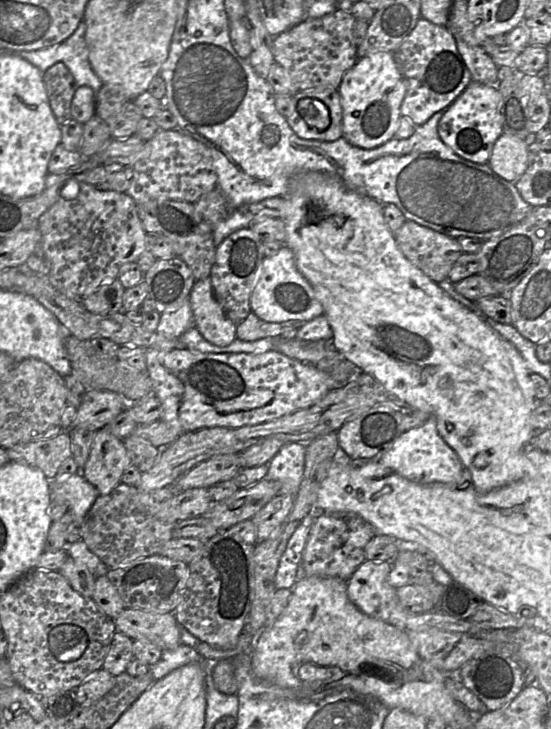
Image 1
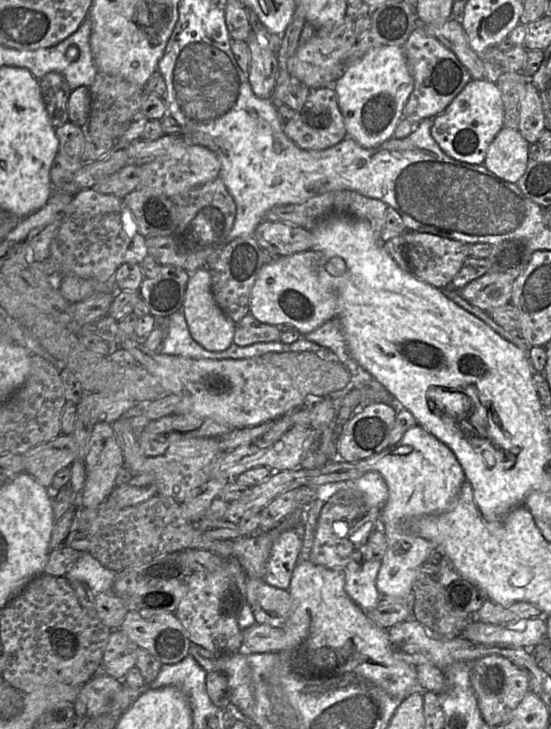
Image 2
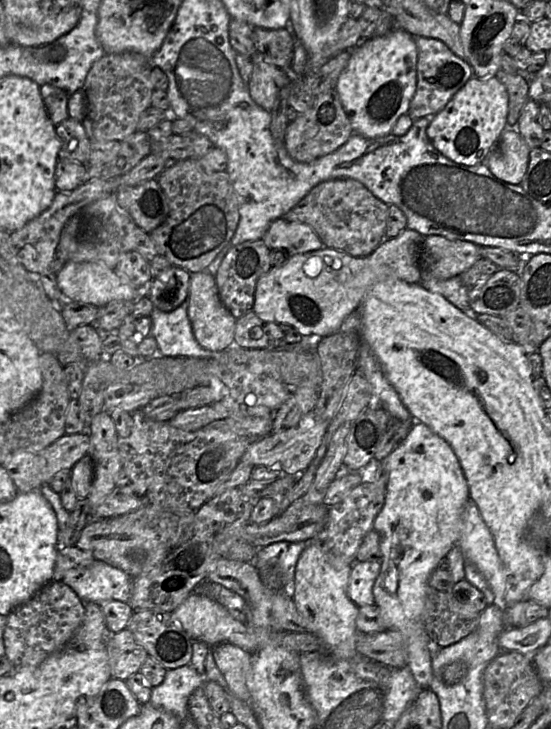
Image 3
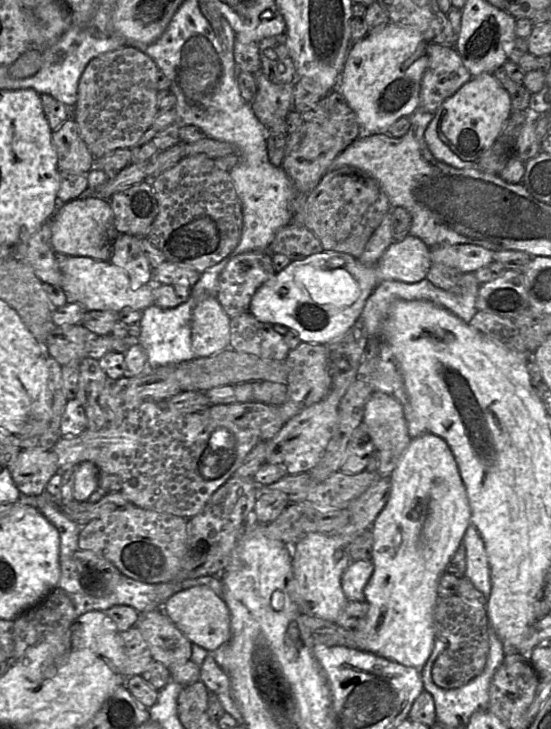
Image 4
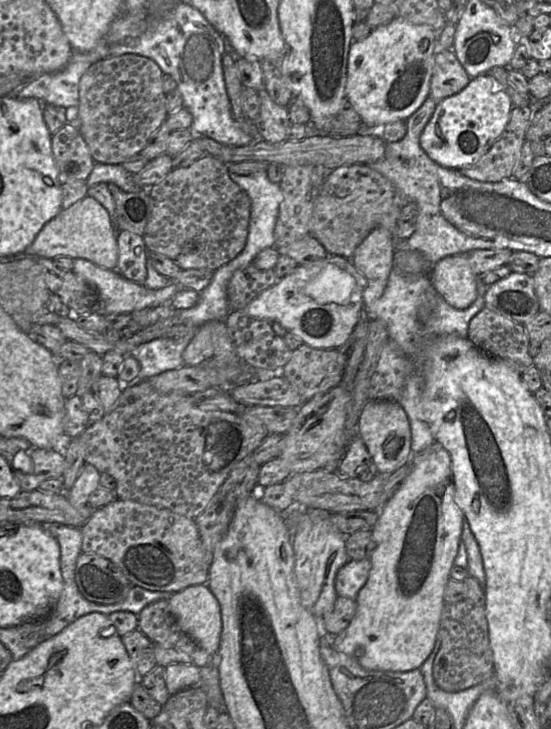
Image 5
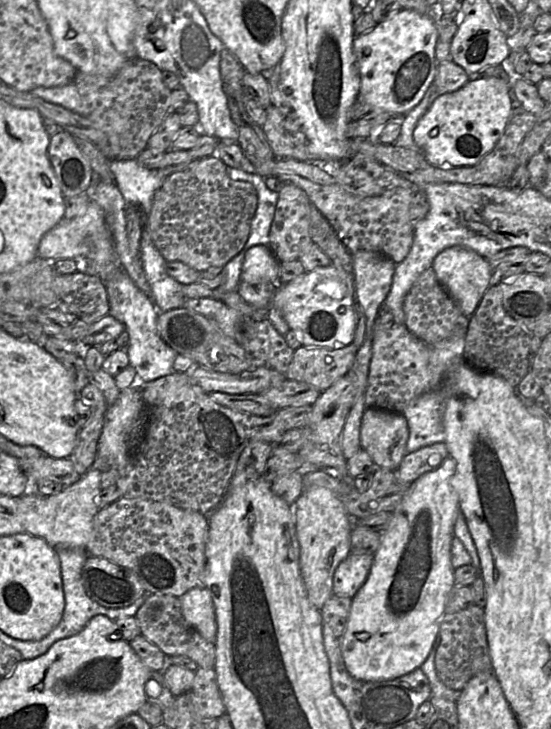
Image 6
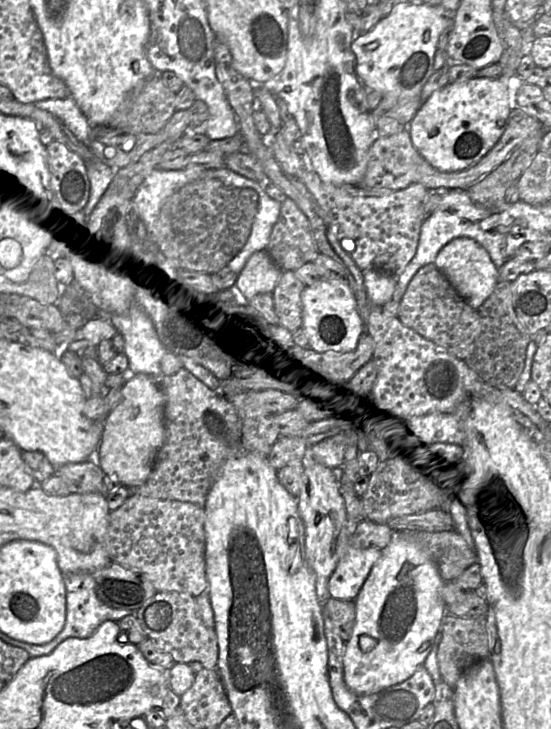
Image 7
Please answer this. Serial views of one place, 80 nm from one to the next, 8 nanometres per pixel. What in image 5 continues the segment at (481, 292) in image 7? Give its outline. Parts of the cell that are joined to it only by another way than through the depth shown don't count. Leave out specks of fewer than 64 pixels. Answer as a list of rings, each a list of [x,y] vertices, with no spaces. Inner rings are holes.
[[[464,255],[440,259],[431,267],[429,276],[435,290],[455,309],[466,309],[477,298],[479,278]]]

